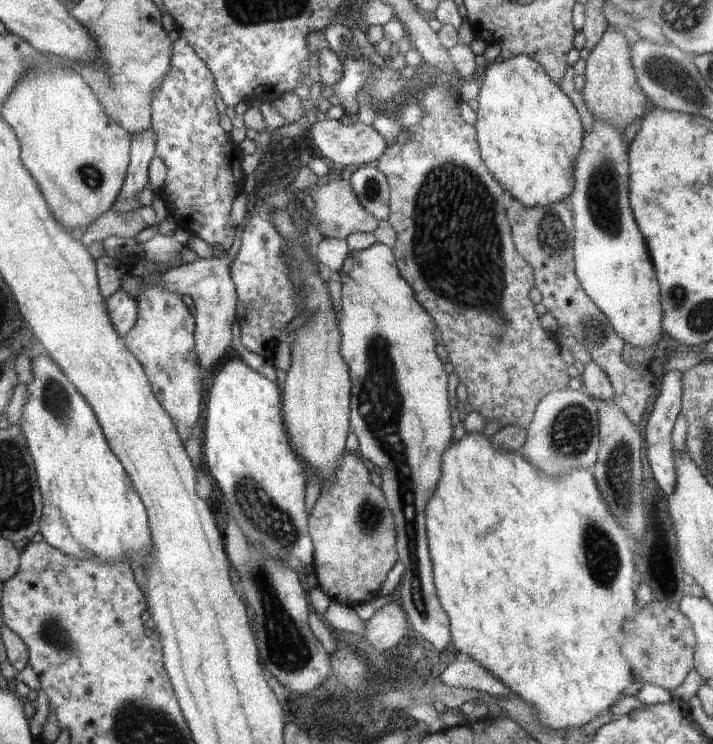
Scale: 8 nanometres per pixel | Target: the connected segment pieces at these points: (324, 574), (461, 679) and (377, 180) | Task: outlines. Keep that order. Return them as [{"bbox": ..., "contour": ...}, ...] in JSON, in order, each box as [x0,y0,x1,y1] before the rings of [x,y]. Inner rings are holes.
[{"bbox":[309,453,399,608],"contour":[[[347,453],[336,476],[326,490],[321,490],[309,514],[313,569],[319,587],[331,600],[356,608],[378,598],[388,572],[399,560],[396,522],[384,493],[371,482],[371,473],[360,455]]]},{"bbox":[438,658,513,698],"contour":[[[457,658],[438,679],[448,687],[474,689],[484,692],[488,697],[506,698],[513,694],[508,690],[508,686],[504,686],[494,674],[490,674],[487,668],[472,658],[466,662]]]},{"bbox":[349,164,390,220],"contour":[[[375,164],[361,166],[349,180],[358,202],[377,220],[390,218],[390,188]]]}]

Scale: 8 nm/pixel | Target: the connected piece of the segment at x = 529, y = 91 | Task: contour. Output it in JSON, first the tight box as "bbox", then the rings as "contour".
{"bbox":[473,56,584,208],"contour":[[[528,56],[488,62],[482,74],[473,127],[490,174],[509,198],[528,208],[558,204],[570,198],[574,164],[584,138],[580,116],[570,97]]]}

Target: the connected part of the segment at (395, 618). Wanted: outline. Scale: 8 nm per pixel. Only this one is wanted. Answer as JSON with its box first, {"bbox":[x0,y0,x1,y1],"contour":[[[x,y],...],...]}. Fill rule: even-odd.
{"bbox":[362,602,407,653],"contour":[[[395,602],[380,608],[366,621],[362,640],[374,650],[383,653],[401,642],[407,642],[406,614]]]}

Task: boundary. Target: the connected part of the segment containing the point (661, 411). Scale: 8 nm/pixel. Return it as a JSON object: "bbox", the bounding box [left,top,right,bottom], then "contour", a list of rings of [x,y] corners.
{"bbox":[644,371,682,496],"contour":[[[670,371],[663,376],[660,394],[657,396],[656,402],[654,402],[654,409],[648,418],[646,432],[644,432],[647,444],[646,454],[648,454],[654,478],[668,496],[676,488],[676,464],[674,464],[674,449],[672,448],[672,429],[674,428],[674,422],[676,422],[678,414],[682,410],[682,378],[680,378],[680,374],[682,372]]]}

